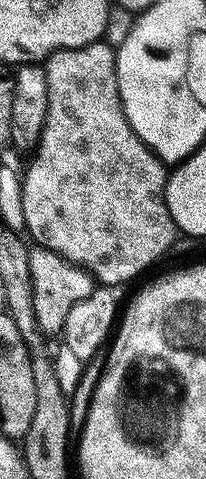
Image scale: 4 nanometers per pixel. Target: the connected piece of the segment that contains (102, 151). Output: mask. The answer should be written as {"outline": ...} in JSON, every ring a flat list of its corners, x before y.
{"outline":[[101,42,85,48,68,48,64,52,56,52,46,61,49,84,48,124,45,126,43,140,38,149,40,160,33,162,32,169,28,172,28,189,24,192,24,220,28,223,29,234,49,252,57,252,62,259,92,273,93,277,104,286,130,285,131,280,138,279,151,264,158,263,175,246,176,238,178,239,177,227,165,200,170,172,166,165,141,142,126,118,116,77,116,53,115,47,111,48,108,42]]}

